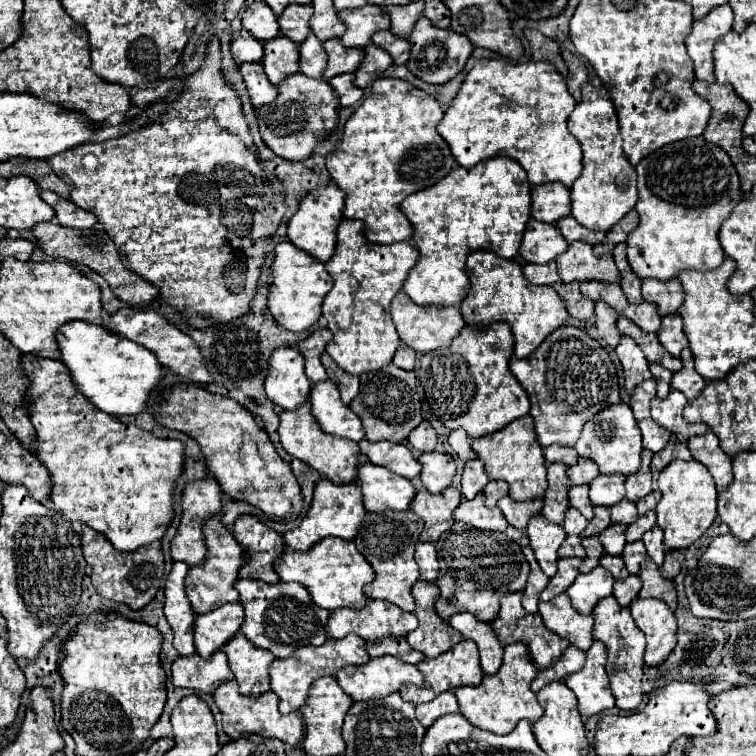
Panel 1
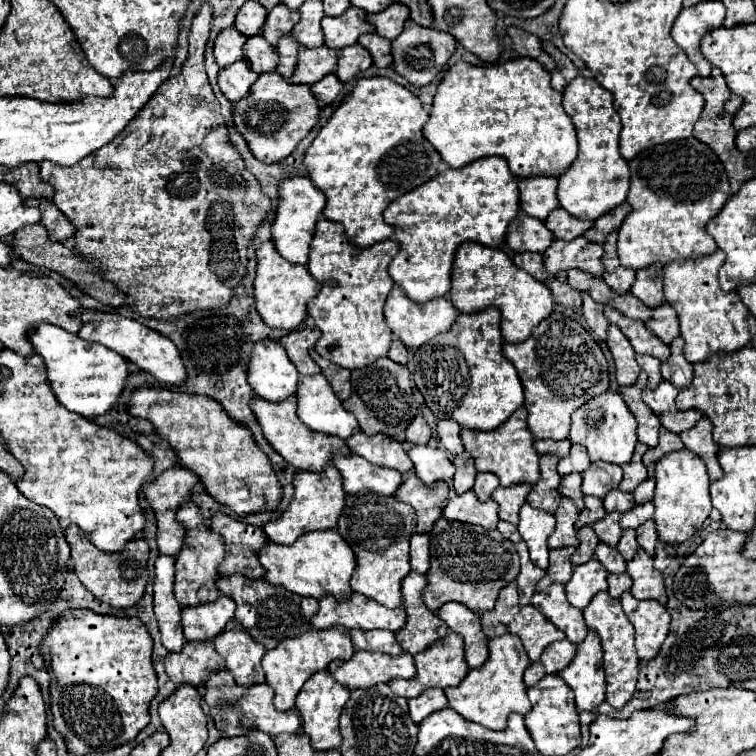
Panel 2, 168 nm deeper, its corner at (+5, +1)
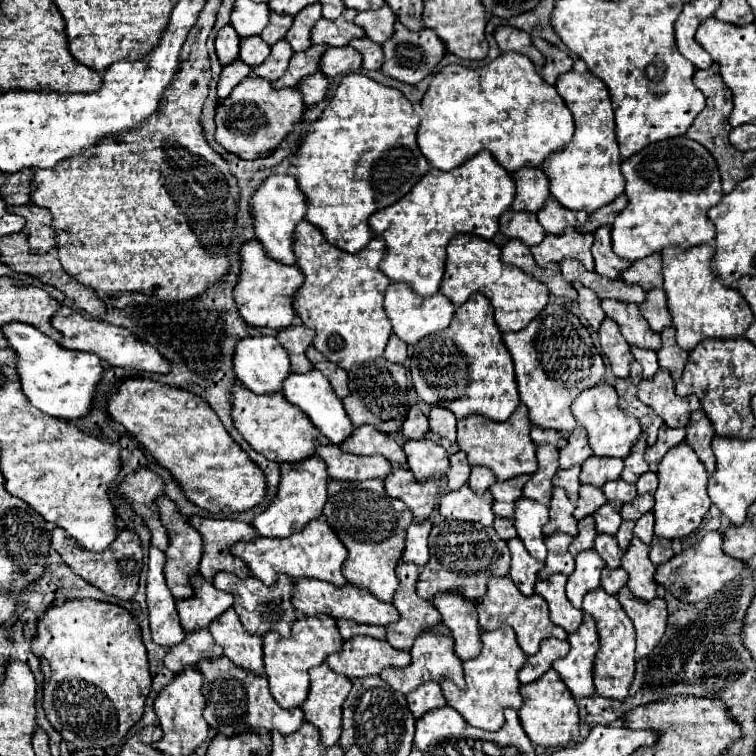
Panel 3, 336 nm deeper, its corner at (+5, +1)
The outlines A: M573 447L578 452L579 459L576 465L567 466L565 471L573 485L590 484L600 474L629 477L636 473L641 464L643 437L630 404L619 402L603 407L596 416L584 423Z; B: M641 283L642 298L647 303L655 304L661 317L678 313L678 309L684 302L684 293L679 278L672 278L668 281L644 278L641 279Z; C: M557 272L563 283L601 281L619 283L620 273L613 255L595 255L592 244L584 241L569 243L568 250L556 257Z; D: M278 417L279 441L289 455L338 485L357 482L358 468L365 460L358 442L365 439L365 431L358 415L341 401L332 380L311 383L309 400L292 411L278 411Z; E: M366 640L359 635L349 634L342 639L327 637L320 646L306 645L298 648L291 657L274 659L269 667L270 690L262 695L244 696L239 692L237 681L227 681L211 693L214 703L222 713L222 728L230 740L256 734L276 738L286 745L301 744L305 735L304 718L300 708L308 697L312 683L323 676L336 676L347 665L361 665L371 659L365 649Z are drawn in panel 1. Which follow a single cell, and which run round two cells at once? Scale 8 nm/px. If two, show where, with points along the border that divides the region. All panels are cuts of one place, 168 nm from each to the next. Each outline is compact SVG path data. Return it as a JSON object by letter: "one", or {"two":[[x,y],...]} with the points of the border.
{"A":{"two":[[579,457],[585,456],[590,459],[601,473]]},"B":"one","C":"one","D":{"two":[[309,400],[311,414],[325,432],[357,442]]},"E":{"two":[[271,691],[278,697],[278,709],[281,712],[287,713],[292,710],[299,710]]}}

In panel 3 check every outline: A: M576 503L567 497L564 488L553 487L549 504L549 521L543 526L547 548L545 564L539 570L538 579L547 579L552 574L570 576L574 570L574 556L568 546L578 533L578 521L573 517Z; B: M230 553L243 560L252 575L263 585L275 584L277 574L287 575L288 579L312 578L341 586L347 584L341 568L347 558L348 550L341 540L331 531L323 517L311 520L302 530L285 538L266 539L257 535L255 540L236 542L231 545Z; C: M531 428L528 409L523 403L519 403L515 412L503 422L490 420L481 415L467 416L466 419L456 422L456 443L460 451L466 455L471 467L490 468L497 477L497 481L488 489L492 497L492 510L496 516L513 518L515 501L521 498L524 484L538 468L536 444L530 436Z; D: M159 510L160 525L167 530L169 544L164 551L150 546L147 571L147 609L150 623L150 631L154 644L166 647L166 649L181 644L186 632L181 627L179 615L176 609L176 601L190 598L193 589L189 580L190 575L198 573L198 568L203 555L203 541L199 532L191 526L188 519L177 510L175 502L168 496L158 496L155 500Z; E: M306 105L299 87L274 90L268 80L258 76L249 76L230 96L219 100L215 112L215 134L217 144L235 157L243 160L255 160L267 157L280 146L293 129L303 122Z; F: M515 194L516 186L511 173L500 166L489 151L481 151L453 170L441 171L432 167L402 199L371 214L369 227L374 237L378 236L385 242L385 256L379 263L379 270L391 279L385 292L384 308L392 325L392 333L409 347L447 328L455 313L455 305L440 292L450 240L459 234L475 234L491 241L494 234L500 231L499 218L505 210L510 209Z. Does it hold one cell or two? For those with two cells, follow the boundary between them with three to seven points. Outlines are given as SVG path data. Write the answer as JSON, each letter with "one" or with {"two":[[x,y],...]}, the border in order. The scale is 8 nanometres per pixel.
{"A":{"two":[[544,536],[557,530],[564,531],[572,537]]},"B":"one","C":{"two":[[529,475],[523,473],[509,479],[497,481]]},"D":{"two":[[164,551],[165,560],[162,574],[168,590],[176,600]]},"E":"one","F":{"two":[[391,281],[402,281],[421,295],[430,295],[439,291]]}}

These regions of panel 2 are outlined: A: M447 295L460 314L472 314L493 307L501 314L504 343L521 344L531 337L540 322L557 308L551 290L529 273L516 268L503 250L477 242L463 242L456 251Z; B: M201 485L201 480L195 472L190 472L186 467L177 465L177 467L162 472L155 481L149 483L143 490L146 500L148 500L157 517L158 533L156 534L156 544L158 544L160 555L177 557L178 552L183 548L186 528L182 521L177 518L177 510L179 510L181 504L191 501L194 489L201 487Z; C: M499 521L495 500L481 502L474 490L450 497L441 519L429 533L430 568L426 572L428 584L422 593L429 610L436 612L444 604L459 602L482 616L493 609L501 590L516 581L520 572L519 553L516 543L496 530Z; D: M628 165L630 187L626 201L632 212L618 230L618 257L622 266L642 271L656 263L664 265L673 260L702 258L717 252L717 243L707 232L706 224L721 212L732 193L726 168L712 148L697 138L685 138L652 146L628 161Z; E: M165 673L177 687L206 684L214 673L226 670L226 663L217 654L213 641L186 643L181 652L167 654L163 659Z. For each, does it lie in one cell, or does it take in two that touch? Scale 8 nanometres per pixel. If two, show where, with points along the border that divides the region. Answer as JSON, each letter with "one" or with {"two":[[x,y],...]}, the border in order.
{"A":"one","B":"one","C":{"two":[[442,517],[479,525],[486,529],[495,529]]},"D":"one","E":"one"}

